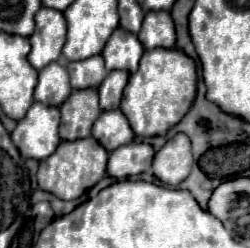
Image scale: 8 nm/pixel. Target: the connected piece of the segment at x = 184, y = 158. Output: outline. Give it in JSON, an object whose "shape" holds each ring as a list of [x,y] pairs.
{"shape":[[[176,134],[170,138],[154,156],[152,170],[158,180],[170,186],[178,186],[192,168],[190,140],[186,134]]]}

